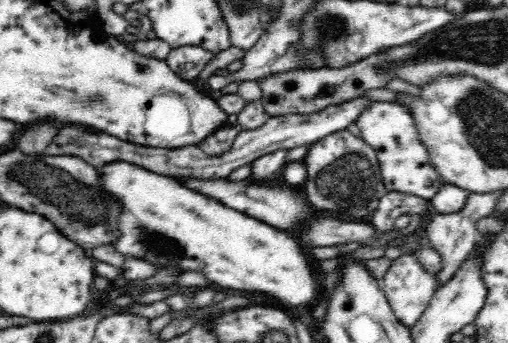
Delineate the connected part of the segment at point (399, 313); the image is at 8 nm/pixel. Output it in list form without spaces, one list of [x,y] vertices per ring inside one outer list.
[[[403,253],[402,256],[392,261],[390,268],[383,277],[383,285],[385,286],[385,296],[393,313],[399,322],[407,327],[413,327],[413,324],[427,309],[431,298],[441,287],[437,282],[436,274],[425,270],[419,260],[409,253]]]

